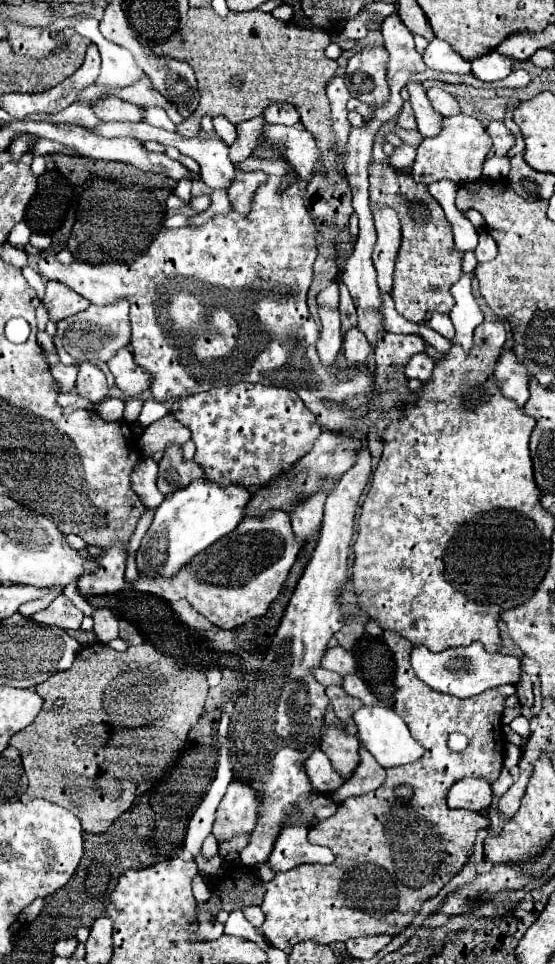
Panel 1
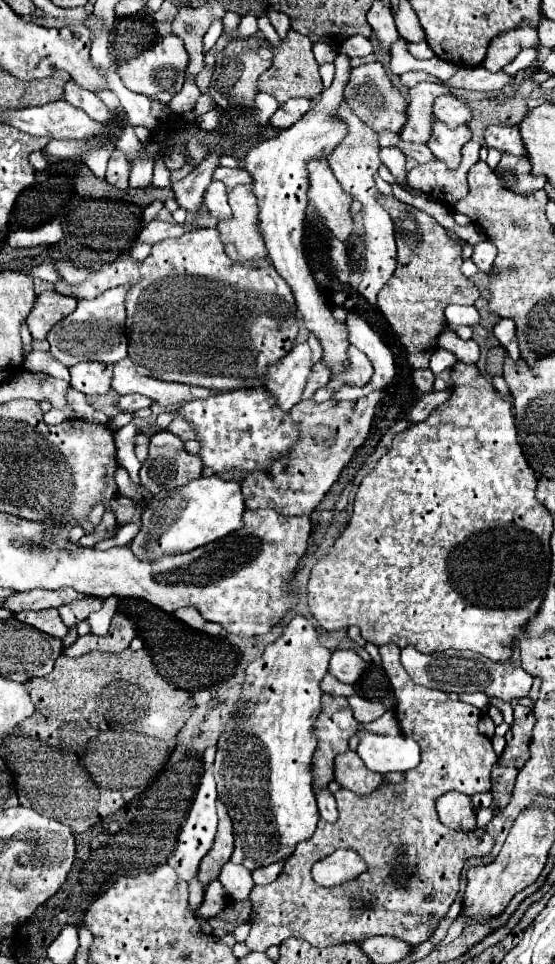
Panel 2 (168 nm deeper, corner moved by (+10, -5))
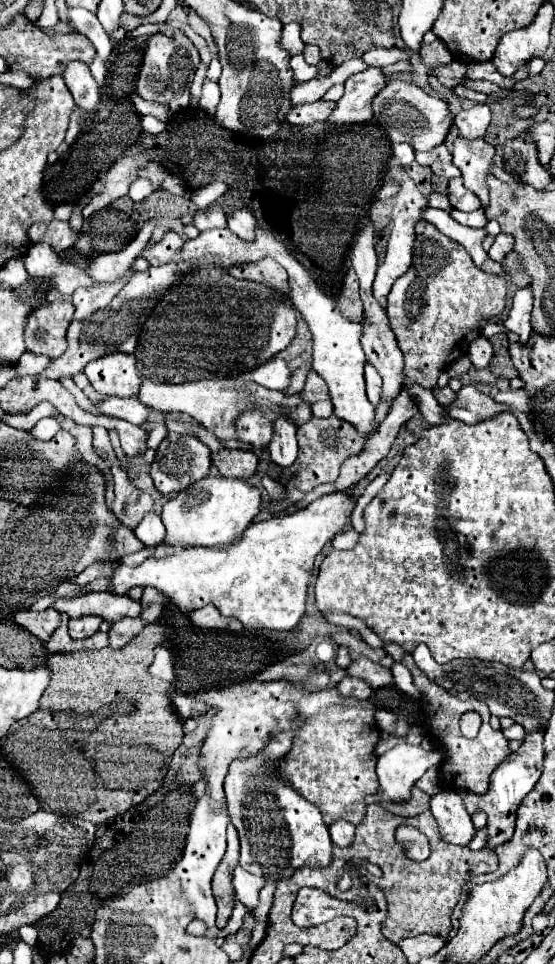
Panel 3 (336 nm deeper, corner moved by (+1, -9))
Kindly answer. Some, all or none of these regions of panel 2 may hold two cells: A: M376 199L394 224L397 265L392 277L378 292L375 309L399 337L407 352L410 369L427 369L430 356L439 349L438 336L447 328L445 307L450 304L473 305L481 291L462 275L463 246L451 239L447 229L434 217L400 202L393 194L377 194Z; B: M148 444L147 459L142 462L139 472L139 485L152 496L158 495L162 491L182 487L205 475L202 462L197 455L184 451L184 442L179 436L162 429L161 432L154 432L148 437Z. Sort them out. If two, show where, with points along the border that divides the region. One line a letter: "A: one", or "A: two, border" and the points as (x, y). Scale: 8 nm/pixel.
A: one
B: one

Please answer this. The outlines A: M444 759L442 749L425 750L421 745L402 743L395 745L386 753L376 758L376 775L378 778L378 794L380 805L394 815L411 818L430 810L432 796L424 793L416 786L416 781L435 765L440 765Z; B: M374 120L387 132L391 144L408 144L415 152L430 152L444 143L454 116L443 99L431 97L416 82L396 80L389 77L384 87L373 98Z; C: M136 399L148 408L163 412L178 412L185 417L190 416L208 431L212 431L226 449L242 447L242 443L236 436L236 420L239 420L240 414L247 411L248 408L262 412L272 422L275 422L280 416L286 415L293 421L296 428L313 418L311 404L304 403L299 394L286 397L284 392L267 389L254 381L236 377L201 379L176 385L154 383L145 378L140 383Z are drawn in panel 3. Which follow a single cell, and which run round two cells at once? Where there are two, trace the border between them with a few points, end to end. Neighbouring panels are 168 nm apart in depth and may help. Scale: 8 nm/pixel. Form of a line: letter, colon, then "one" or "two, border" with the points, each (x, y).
A: two, border (415, 786), (411, 789), (410, 796), (405, 801), (392, 802), (384, 799), (380, 800)
B: one
C: one

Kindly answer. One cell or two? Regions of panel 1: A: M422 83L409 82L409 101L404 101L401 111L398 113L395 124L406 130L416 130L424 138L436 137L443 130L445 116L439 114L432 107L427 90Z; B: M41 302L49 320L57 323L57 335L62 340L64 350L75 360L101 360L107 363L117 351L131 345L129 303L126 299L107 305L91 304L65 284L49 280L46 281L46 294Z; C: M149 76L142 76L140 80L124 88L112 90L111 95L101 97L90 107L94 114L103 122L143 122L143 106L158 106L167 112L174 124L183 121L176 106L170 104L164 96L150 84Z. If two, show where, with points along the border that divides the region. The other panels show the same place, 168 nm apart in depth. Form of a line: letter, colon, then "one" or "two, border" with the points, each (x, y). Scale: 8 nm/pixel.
A: two, border (409, 101), (414, 115), (417, 128)
B: two, border (91, 305), (73, 313), (56, 322)
C: two, border (111, 94), (126, 100), (141, 107)

